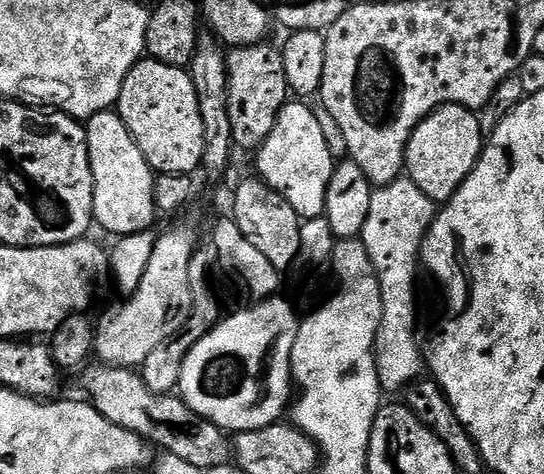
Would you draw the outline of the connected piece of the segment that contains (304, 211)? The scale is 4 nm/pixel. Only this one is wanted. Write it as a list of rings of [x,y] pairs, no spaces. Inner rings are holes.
[[[307,103],[299,104],[303,105],[284,105],[277,119],[277,127],[269,131],[269,139],[265,139],[265,143],[257,151],[256,157],[259,158],[255,165],[259,168],[258,176],[261,180],[270,189],[277,190],[300,218],[322,217],[327,202],[329,179],[337,162],[329,155],[324,133],[314,114],[315,109],[307,106]]]

